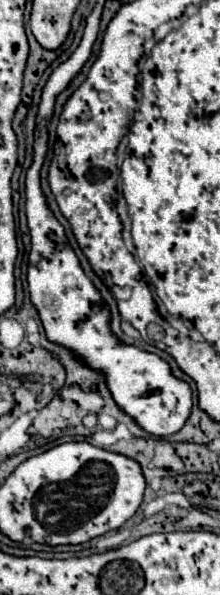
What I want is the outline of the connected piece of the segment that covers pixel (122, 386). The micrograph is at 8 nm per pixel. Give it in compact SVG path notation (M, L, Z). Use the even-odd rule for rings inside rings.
M37 125L31 169L27 171L25 195L27 195L27 223L31 231L31 251L27 282L30 300L41 317L43 329L49 341L73 349L89 367L101 369L107 379L107 387L117 405L131 415L147 433L155 437L167 437L177 433L191 415L193 399L189 383L177 379L165 359L155 353L143 351L135 345L127 345L111 331L111 309L103 301L99 289L85 275L79 257L67 243L55 243L51 235L59 235L63 225L55 219L41 191L40 171L47 155L49 131L45 125Z

